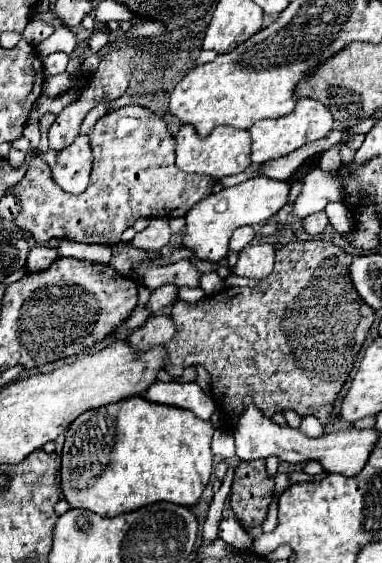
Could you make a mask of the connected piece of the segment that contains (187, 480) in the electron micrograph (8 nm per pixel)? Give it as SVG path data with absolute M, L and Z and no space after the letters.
M132 397L110 407L100 407L98 411L86 411L86 415L80 415L70 425L64 441L60 465L64 499L70 507L88 509L104 517L116 517L154 501L170 501L184 507L194 505L213 473L210 441L214 431L216 427L212 421L202 421L192 411L152 403L144 397Z

